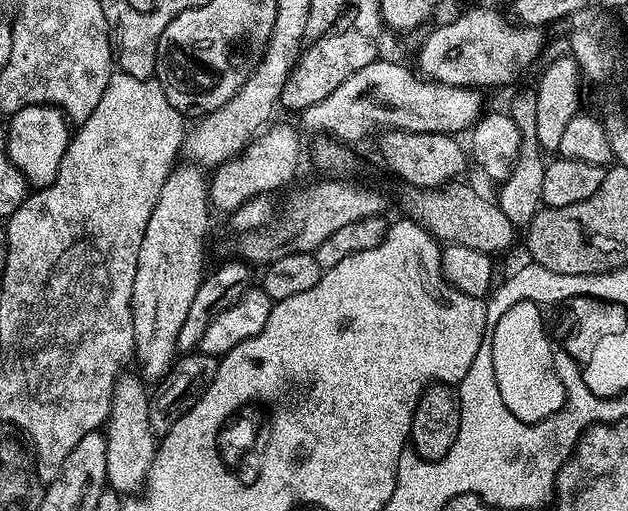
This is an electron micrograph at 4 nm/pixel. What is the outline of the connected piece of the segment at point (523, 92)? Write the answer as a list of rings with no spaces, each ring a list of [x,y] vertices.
[[[518,86],[509,101],[507,114],[518,126],[520,131],[520,151],[512,173],[502,182],[502,187],[497,202],[507,219],[514,228],[527,227],[530,221],[537,215],[542,206],[543,173],[545,172],[545,156],[537,135],[537,90],[534,86]]]

